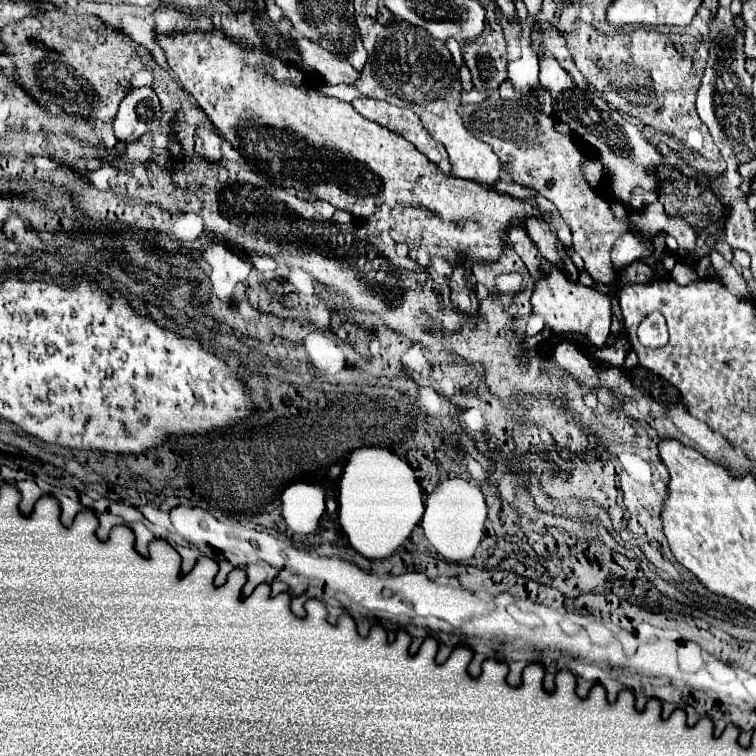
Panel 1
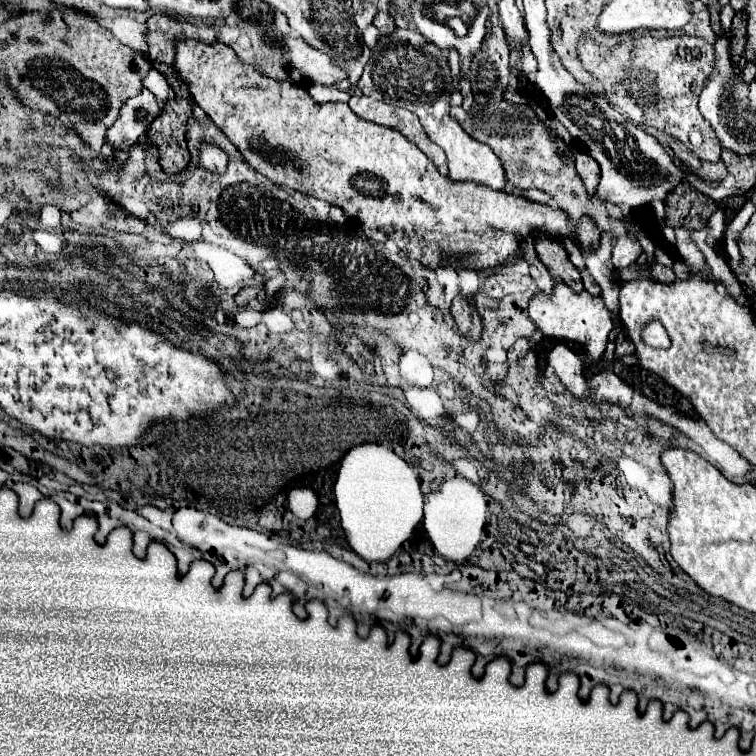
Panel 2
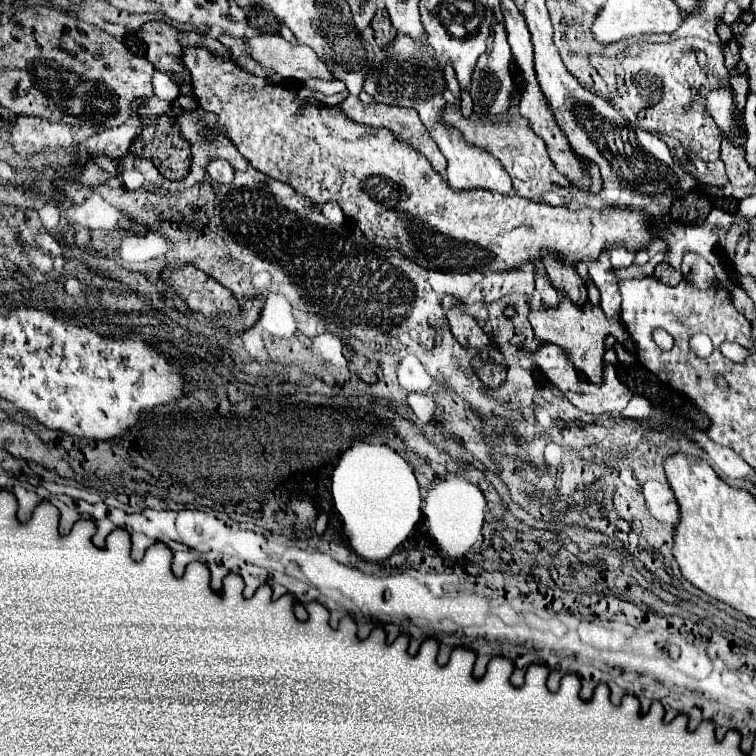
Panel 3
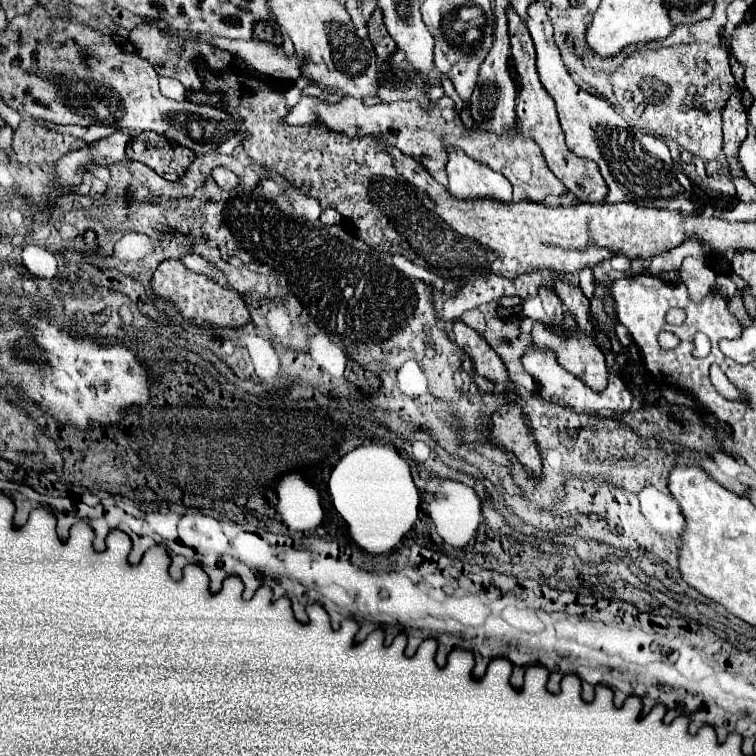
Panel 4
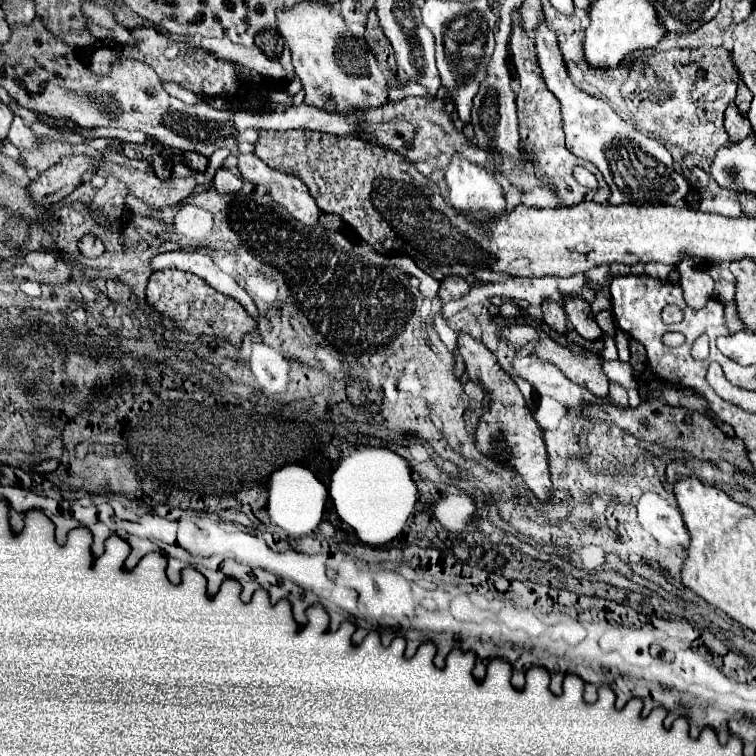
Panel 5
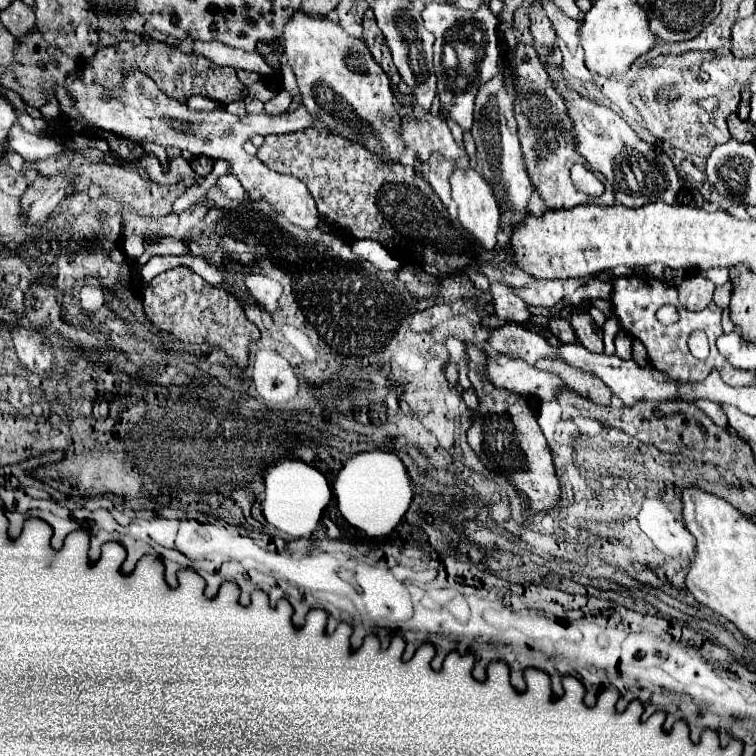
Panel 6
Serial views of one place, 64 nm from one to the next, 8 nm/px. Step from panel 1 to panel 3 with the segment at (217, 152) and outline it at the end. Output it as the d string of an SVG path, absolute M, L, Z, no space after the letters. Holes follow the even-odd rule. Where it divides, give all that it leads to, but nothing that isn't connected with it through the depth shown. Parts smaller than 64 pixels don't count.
M222 158L212 160L206 170L208 170L208 174L210 174L218 184L232 184L232 180L234 180L234 170L232 170L232 166L230 166L226 160L222 160Z

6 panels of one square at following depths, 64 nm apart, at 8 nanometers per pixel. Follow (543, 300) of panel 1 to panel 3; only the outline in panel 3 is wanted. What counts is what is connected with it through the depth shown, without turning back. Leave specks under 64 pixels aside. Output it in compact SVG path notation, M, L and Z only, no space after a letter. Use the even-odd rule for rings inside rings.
M562 296L562 302L560 302L560 308L556 312L538 312L538 314L530 314L530 324L532 324L532 330L534 330L534 336L540 340L540 342L548 342L548 344L556 344L564 350L568 362L578 370L582 372L592 384L604 384L604 376L602 376L602 370L604 370L604 338L608 334L612 334L617 339L617 342L623 343L629 338L628 332L620 322L620 320L612 320L612 318L606 318L602 308L600 306L592 306L590 302L580 310L576 308L576 304L572 304L570 300L564 300Z

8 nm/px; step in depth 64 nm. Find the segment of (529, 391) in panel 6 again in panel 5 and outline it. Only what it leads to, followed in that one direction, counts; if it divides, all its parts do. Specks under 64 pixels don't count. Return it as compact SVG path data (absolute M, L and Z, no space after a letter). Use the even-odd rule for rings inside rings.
M518 356L514 358L512 368L514 374L530 382L540 396L550 396L564 406L580 408L582 402L602 402L588 394L584 388L578 388L578 384L566 380L566 376L558 368L554 368L554 364L544 364L536 356Z

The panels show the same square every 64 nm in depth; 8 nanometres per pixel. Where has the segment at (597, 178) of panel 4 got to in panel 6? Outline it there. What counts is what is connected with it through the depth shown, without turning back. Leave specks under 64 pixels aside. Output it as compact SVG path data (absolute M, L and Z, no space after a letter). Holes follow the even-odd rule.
M518 44L516 48L516 100L514 112L518 122L518 138L522 144L522 156L526 164L526 172L542 198L548 210L560 208L574 208L578 204L616 204L614 190L606 190L602 198L592 198L586 194L578 194L572 180L570 180L570 166L584 164L590 168L588 160L576 150L576 136L572 134L572 118L568 116L568 108L564 98L556 92L552 80L548 78L536 50L528 44Z

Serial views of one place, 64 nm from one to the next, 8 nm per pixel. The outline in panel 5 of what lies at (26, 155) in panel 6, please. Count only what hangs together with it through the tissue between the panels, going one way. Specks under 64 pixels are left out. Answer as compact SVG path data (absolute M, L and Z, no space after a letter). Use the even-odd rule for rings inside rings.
M14 116L14 122L12 122L12 128L10 128L8 140L10 140L16 148L20 148L20 150L36 150L36 148L38 148L38 138L36 138L34 132L22 122L20 116Z

